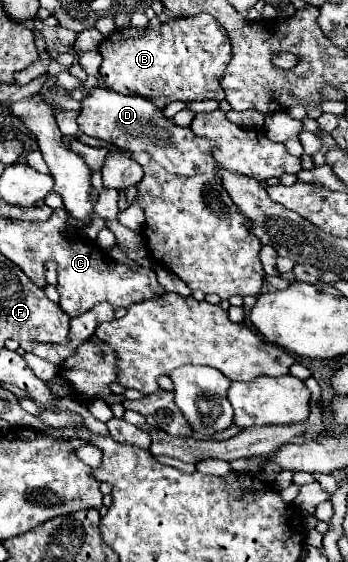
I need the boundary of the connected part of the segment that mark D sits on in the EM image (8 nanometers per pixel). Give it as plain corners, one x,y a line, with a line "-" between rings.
93,87
93,89
87,93
87,97
81,101
81,113
79,113
79,117
77,117
77,123
79,123
79,129
81,129
85,135
91,135
91,137
97,137
97,139
115,143
117,147
123,147
123,149
131,151
131,153
133,153
133,159
143,167
145,177
143,177
143,181
137,185
137,189
139,189
139,195
137,195
137,197
139,197
139,201
141,201
141,205
143,205
143,209
145,209
145,225
147,225
147,229
143,231
143,237
145,237
145,241
147,241
147,249
149,249
151,257
153,257
157,263
161,263
161,265
165,265
169,271
173,271
173,273
175,273
179,279
183,279
183,281
187,283
187,287
193,289
193,291
195,291
195,289
201,289
203,293
215,293
215,295
219,295
221,299
229,299
231,295
259,295
259,293
261,293
263,275
265,275
263,265
261,265
261,261
259,261
261,243
259,243
259,239
255,239
255,237
251,235
247,219
239,213
239,209
233,205
231,197
227,195
227,191
221,187
219,179
215,177
215,159
213,159
213,155
211,155
211,153
213,153
213,147
215,147
213,141
203,139
203,137
197,137
189,127
177,127
171,119
165,119
165,117
161,115
161,109
155,107
149,99
143,99
143,97
139,97
139,95
119,95
117,91
109,91
107,87

